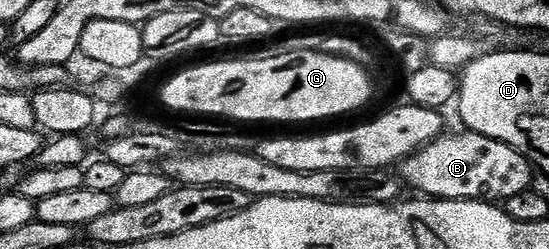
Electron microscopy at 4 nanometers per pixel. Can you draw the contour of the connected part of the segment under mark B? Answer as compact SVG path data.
M444 132L398 166L402 184L416 189L416 194L440 201L490 201L505 203L513 195L532 188L533 166L524 153L518 153L509 143L489 139L480 133Z

